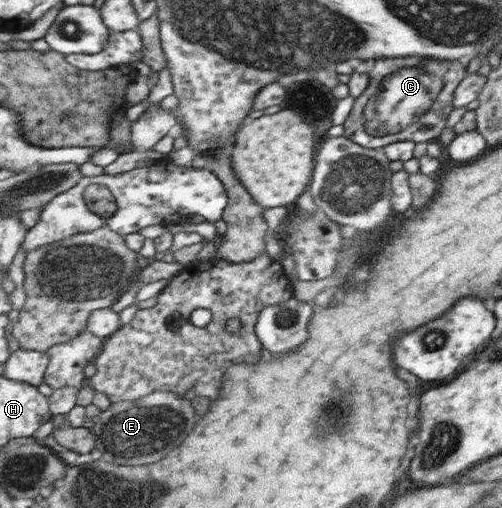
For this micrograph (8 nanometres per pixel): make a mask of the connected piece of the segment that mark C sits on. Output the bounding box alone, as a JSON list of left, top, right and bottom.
[342,57,467,149]

